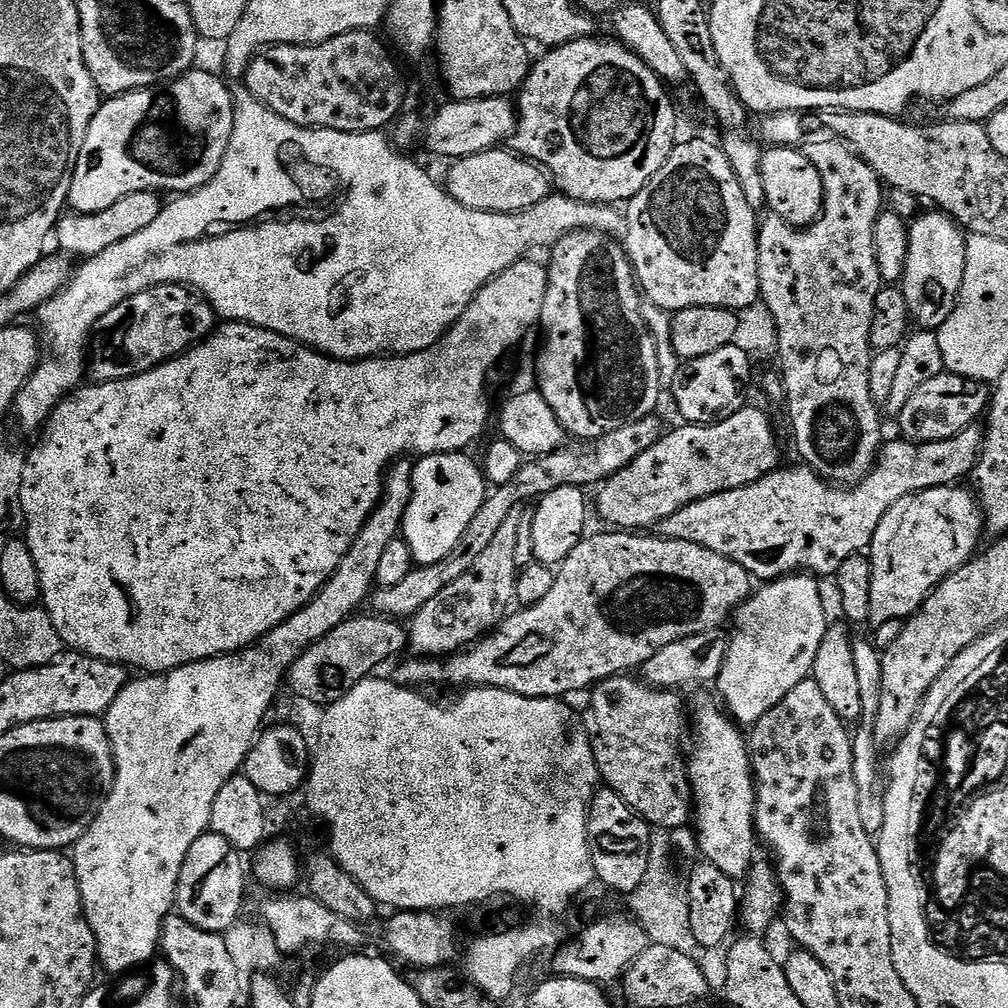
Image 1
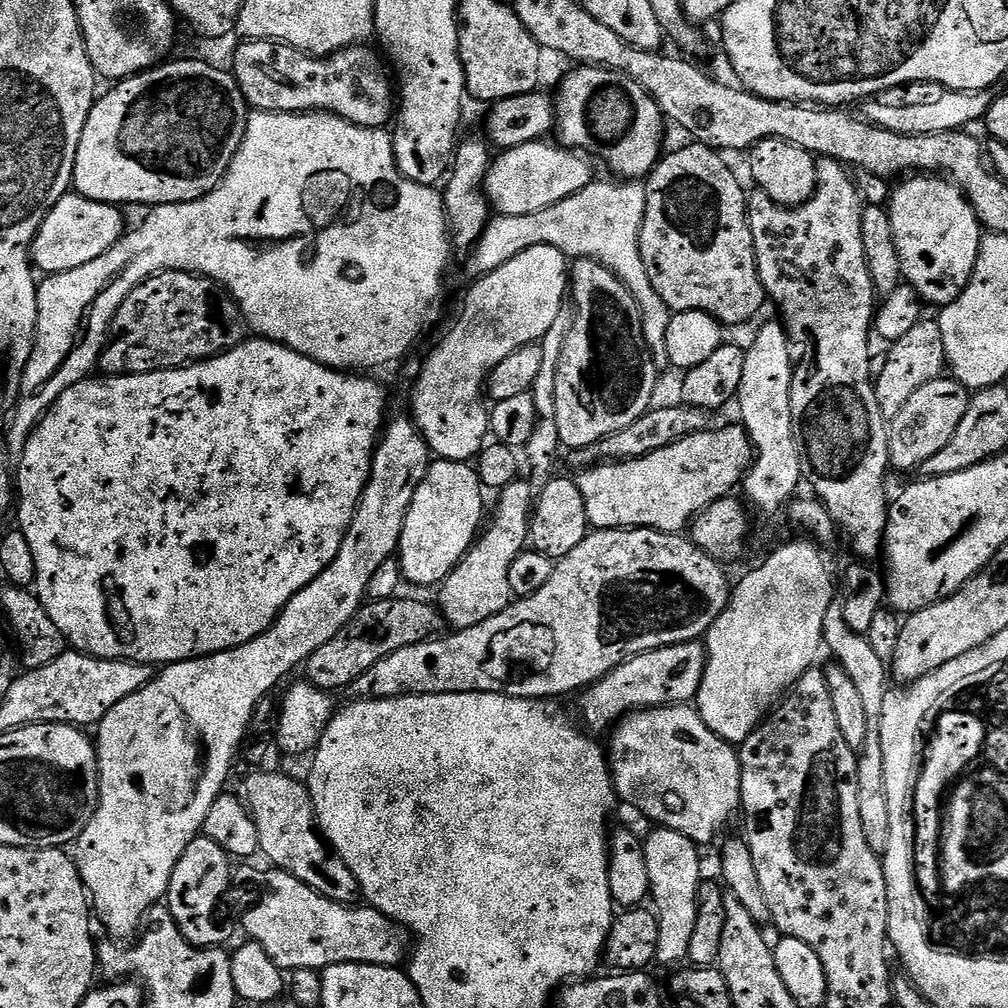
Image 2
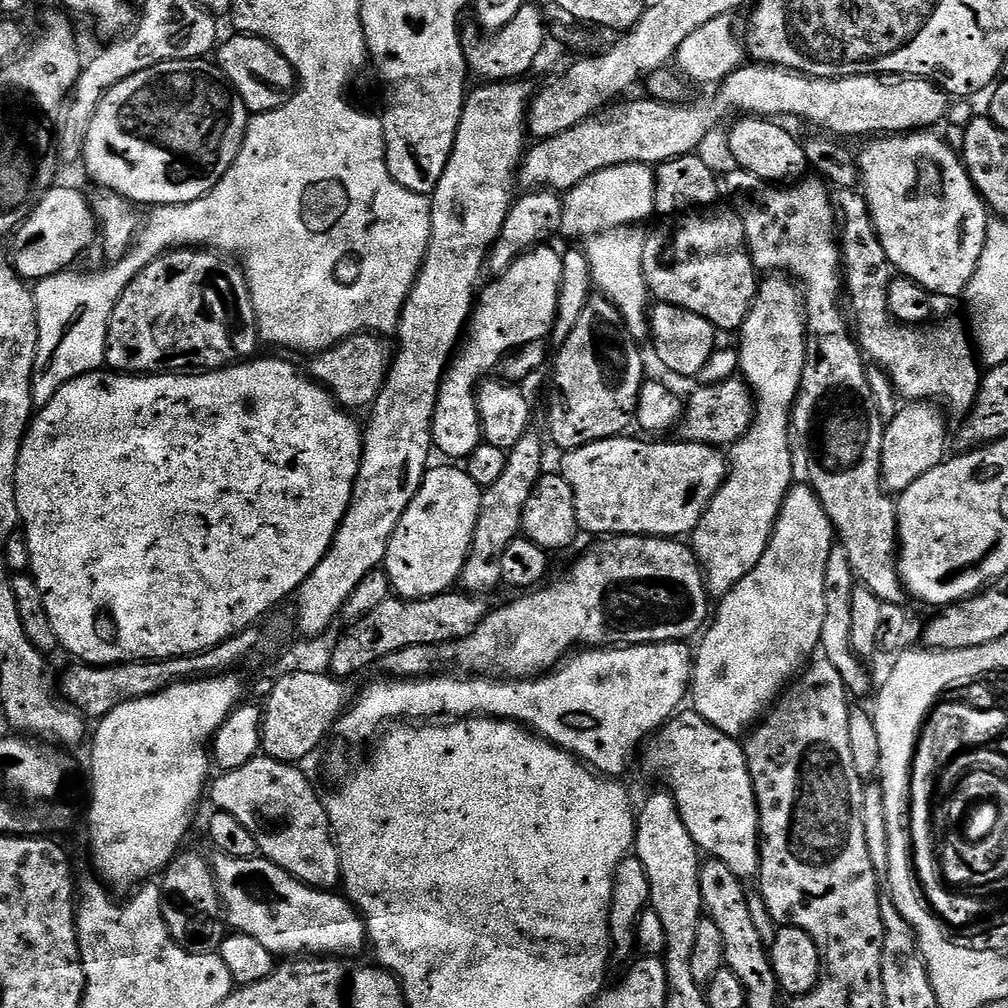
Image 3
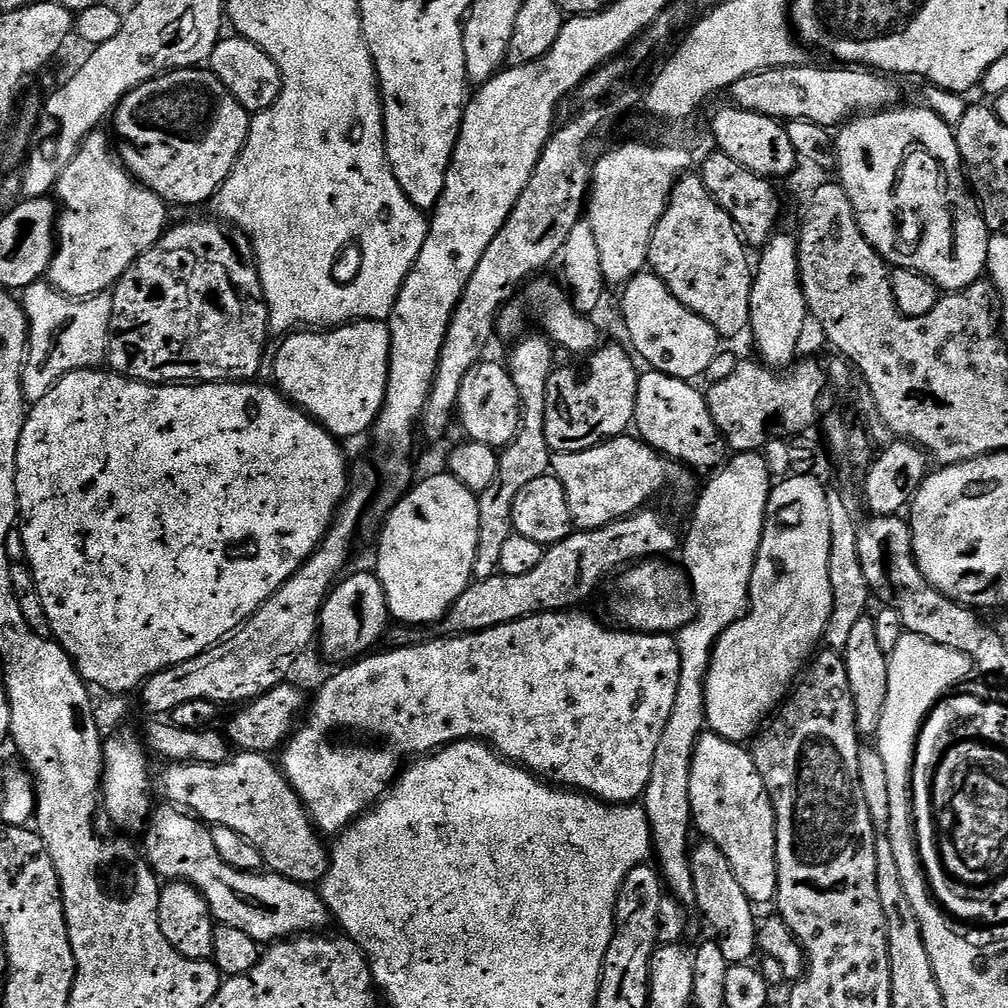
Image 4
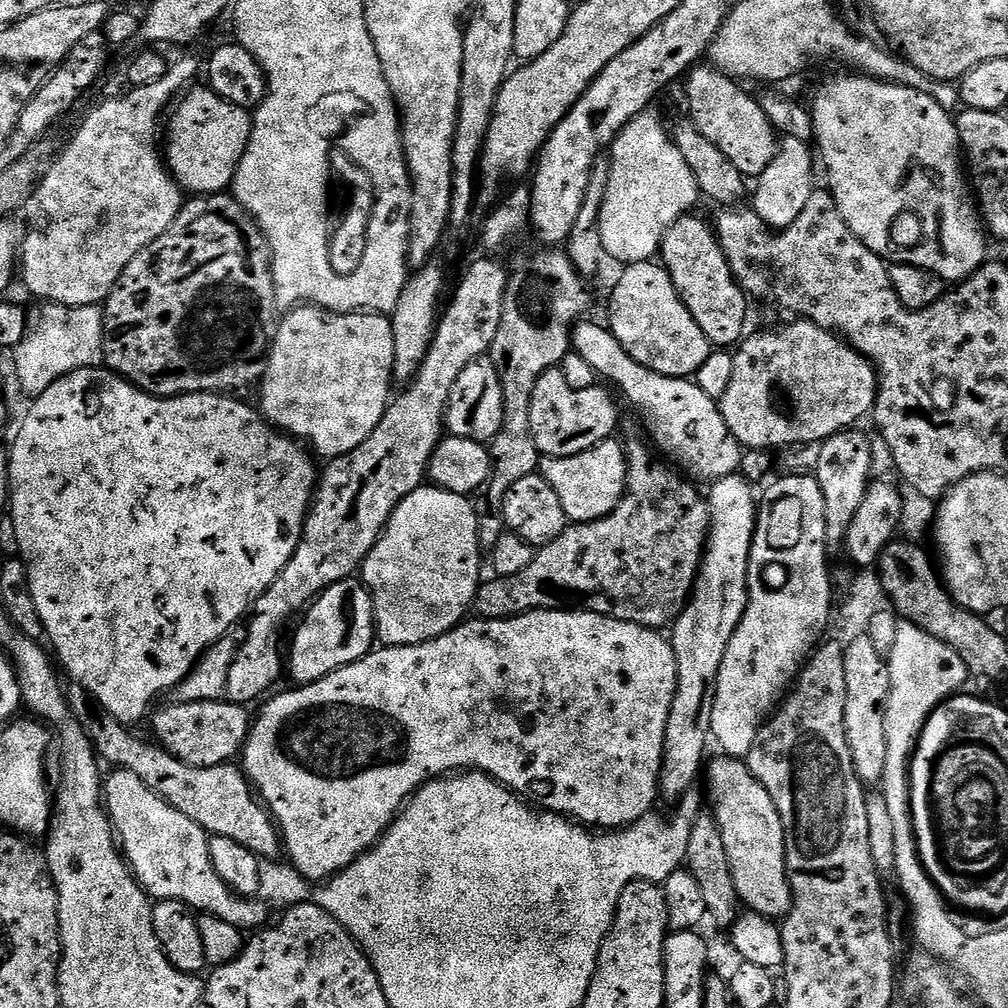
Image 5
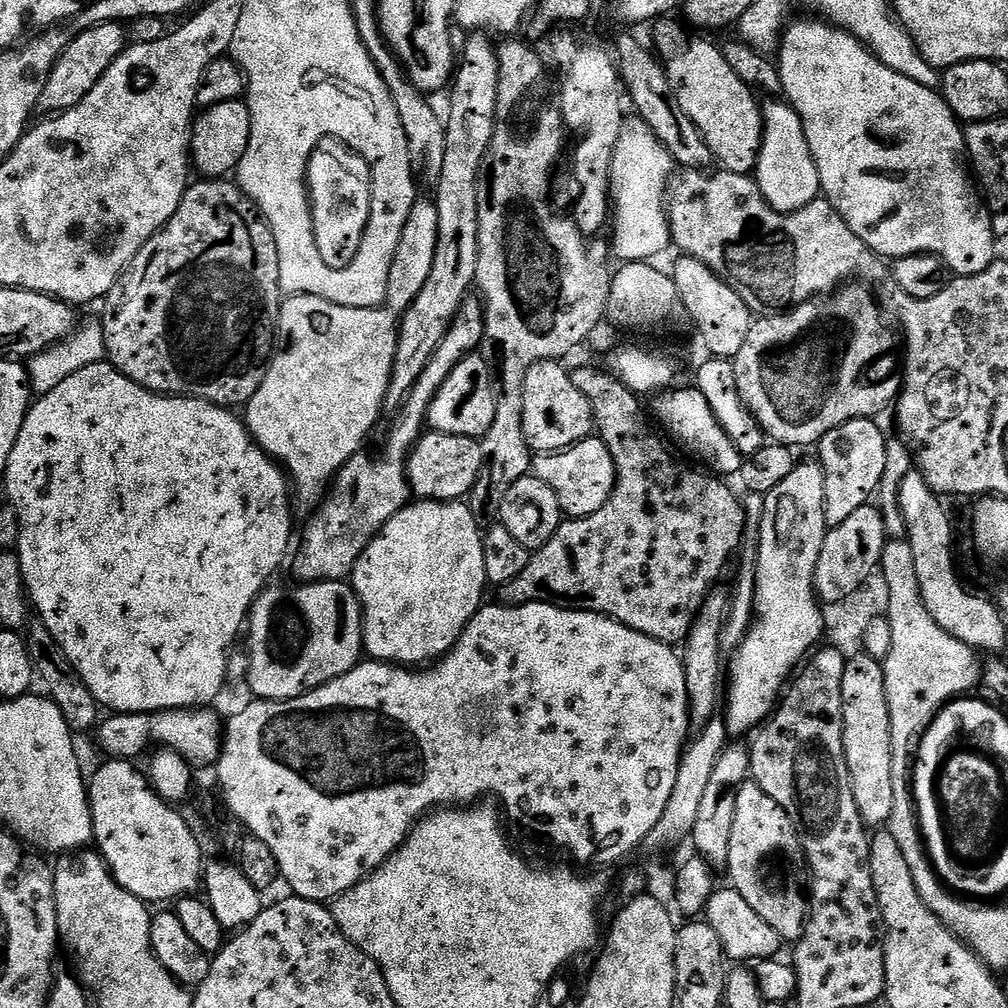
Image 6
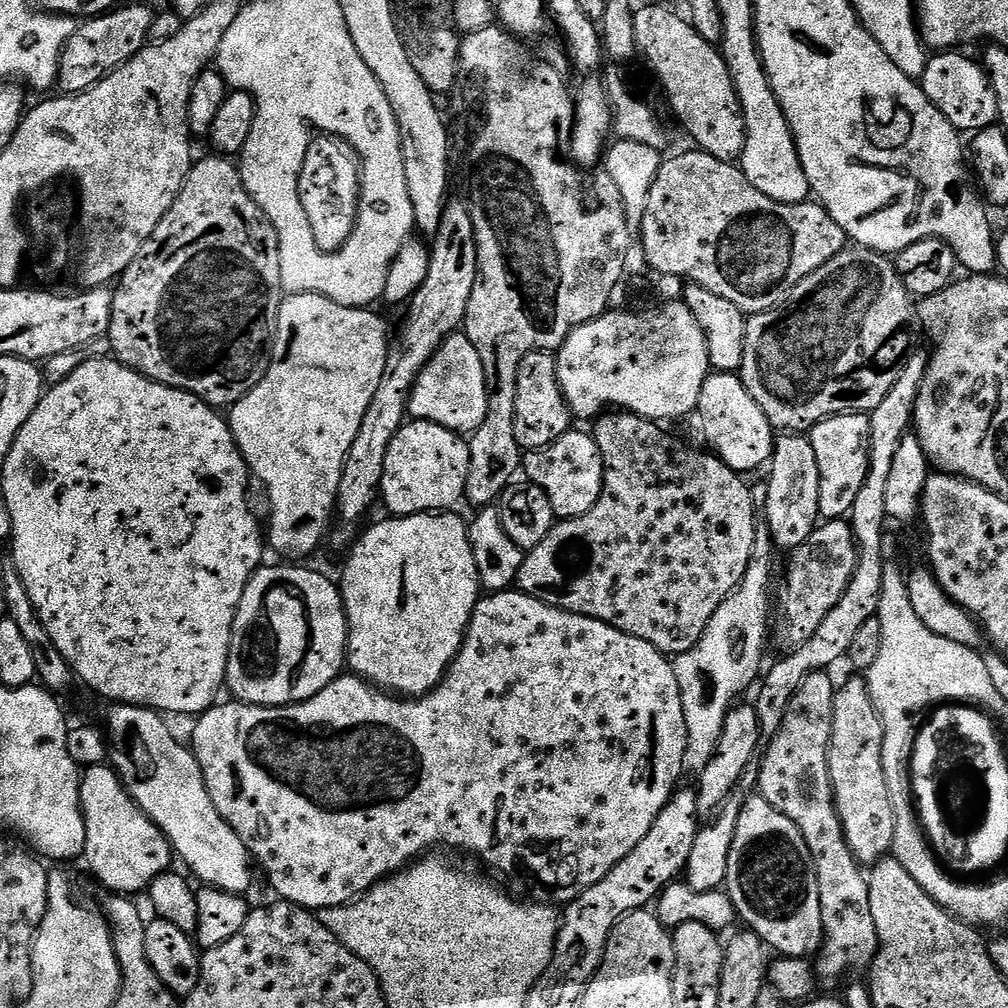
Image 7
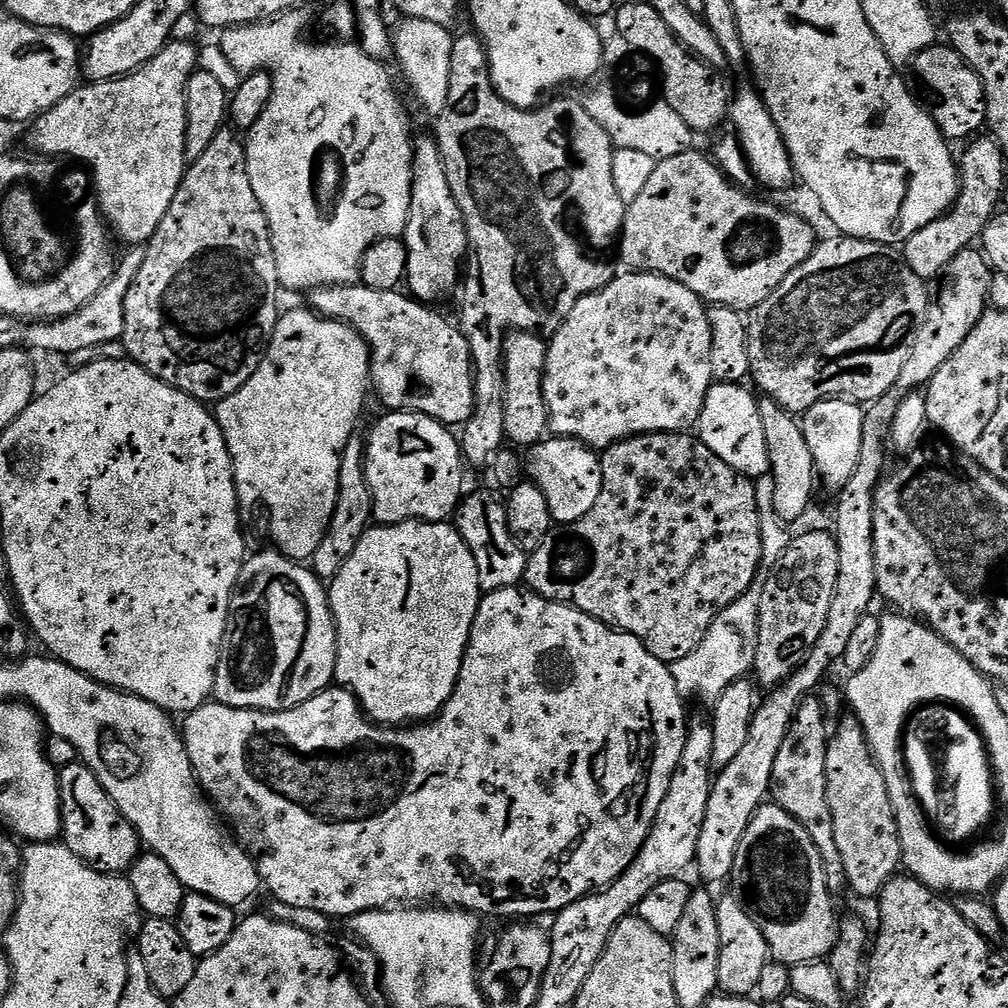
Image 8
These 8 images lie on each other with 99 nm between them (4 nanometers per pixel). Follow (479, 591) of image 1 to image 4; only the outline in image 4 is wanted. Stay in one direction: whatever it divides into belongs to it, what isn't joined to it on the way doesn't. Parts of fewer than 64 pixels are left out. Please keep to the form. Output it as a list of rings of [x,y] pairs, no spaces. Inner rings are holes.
[[[547,335],[528,336],[517,339],[512,353],[506,359],[506,367],[520,399],[520,429],[514,439],[499,453],[498,474],[485,492],[479,493],[478,499],[478,550],[474,558],[473,577],[485,580],[497,575],[502,562],[502,549],[506,541],[514,535],[512,515],[514,498],[524,487],[534,482],[534,478],[549,475],[552,467],[553,451],[546,442],[546,394],[548,379],[553,374],[552,351],[554,345]],[[528,336],[528,337],[527,337]],[[525,339],[525,340],[524,340]]]

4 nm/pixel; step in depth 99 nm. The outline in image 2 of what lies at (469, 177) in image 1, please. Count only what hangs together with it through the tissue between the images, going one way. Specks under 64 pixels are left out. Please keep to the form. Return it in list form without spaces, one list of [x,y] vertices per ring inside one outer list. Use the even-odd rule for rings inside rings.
[[[541,138],[522,146],[505,148],[497,160],[495,157],[489,163],[482,187],[493,213],[501,216],[538,214],[538,210],[546,210],[593,183],[592,168],[581,153],[556,142],[547,142]]]

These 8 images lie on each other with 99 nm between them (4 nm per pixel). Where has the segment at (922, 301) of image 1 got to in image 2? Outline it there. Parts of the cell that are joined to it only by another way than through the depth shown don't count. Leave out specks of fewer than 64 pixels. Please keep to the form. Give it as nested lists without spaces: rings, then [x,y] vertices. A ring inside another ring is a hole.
[[[912,174],[905,180],[908,181],[898,185],[886,203],[894,232],[894,246],[900,256],[900,271],[903,279],[911,284],[925,305],[943,306],[954,302],[970,282],[980,253],[982,225],[963,192],[947,179],[935,174]]]

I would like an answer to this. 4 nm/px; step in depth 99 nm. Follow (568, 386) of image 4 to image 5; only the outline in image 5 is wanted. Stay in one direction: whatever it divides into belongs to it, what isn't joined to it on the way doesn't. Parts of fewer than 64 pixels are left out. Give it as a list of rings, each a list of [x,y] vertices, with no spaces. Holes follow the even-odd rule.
[[[551,368],[542,374],[542,378],[538,378],[534,398],[530,398],[530,430],[541,457],[582,454],[615,433],[612,431],[620,420],[620,412],[616,409],[615,398],[600,387],[574,386],[560,373],[559,368]]]

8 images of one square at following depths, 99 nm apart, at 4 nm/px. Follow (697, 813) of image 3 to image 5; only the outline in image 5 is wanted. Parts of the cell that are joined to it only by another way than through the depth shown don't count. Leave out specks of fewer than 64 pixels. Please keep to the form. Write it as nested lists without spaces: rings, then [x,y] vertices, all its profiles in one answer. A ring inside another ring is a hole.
[[[723,754],[717,757],[706,768],[708,796],[712,799],[711,811],[722,830],[722,840],[726,842],[739,903],[760,916],[787,917],[792,908],[792,887],[788,881],[784,827],[776,803],[743,759]]]

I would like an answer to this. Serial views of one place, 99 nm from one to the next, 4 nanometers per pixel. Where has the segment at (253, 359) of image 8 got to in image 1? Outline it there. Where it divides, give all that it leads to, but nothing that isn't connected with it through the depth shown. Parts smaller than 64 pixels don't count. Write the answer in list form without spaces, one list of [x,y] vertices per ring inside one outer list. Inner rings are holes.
[[[159,284],[126,298],[92,329],[86,372],[95,383],[125,380],[154,370],[175,356],[183,356],[194,344],[212,335],[218,317],[199,292],[182,284]]]

